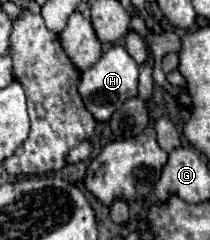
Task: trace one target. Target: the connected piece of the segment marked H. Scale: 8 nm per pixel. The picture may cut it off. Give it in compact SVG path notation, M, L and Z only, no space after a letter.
M111 46L99 62L95 62L91 68L83 70L81 82L79 82L79 96L85 104L85 108L93 114L95 120L109 120L111 114L121 108L121 104L133 96L137 96L137 76L139 66L137 62L127 54L123 46Z

